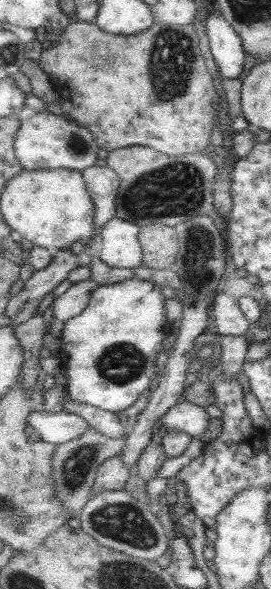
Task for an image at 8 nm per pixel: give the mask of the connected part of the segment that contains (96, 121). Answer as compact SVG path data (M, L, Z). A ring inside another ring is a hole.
M77 21L63 29L60 40L59 44L41 53L40 64L47 72L47 75L51 77L54 87L61 95L62 101L59 104L63 114L87 126L97 136L97 142L100 143L102 149L111 152L117 148L139 144L145 147L153 147L163 155L175 155L175 157L197 152L210 152L212 149L210 145L211 137L213 137L213 129L215 129L215 101L219 99L219 93L215 89L213 77L211 77L209 67L207 67L207 59L203 57L203 51L201 51L201 39L199 39L193 24L177 25L156 21L147 31L139 34L123 35L105 31L96 22Z

